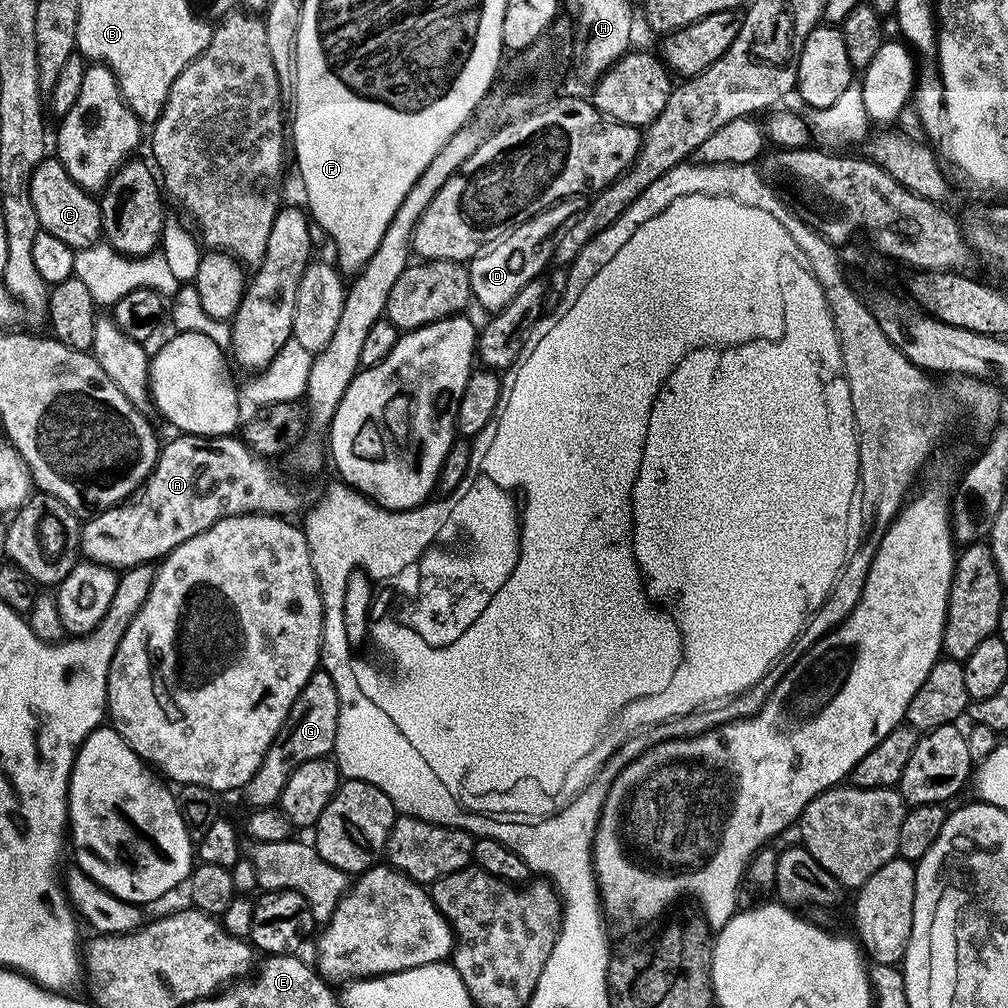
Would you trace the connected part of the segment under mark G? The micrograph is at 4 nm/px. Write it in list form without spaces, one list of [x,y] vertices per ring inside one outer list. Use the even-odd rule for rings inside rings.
[[[318,670],[309,678],[306,686],[302,686],[294,706],[290,706],[290,714],[280,727],[270,750],[266,750],[262,766],[258,766],[258,770],[254,770],[254,778],[244,784],[242,795],[249,809],[277,807],[290,774],[294,774],[294,770],[298,770],[302,762],[328,756],[335,749],[339,713],[340,703],[334,678],[330,678],[328,672]]]

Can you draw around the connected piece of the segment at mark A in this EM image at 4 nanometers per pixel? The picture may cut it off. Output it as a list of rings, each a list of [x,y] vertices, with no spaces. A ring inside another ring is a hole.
[[[176,434],[169,444],[160,449],[154,470],[144,481],[144,487],[135,496],[127,499],[115,508],[89,515],[80,529],[80,550],[85,560],[93,560],[107,568],[127,570],[139,564],[159,562],[173,552],[182,542],[210,530],[214,522],[227,516],[247,517],[249,514],[295,517],[300,507],[305,507],[300,492],[292,484],[280,480],[272,469],[271,459],[251,452],[239,435],[230,436],[189,436]]]

